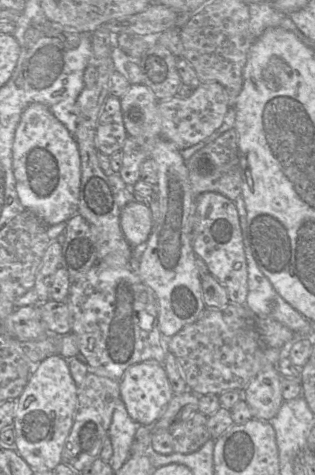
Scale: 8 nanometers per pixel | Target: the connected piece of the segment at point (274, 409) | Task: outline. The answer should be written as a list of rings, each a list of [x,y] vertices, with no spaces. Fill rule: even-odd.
[[[277,366],[264,369],[243,390],[243,398],[249,405],[252,418],[270,420],[276,416],[284,402],[281,378]]]

